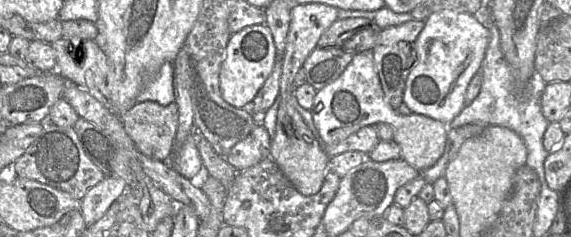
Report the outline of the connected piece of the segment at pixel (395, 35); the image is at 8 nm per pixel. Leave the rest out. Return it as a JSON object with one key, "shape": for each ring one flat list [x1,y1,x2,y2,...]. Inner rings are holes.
{"shape":[[413,19,398,26,382,29,372,49,374,65,385,99,395,110,403,103,406,80,416,60,415,42,424,25,424,20]]}

